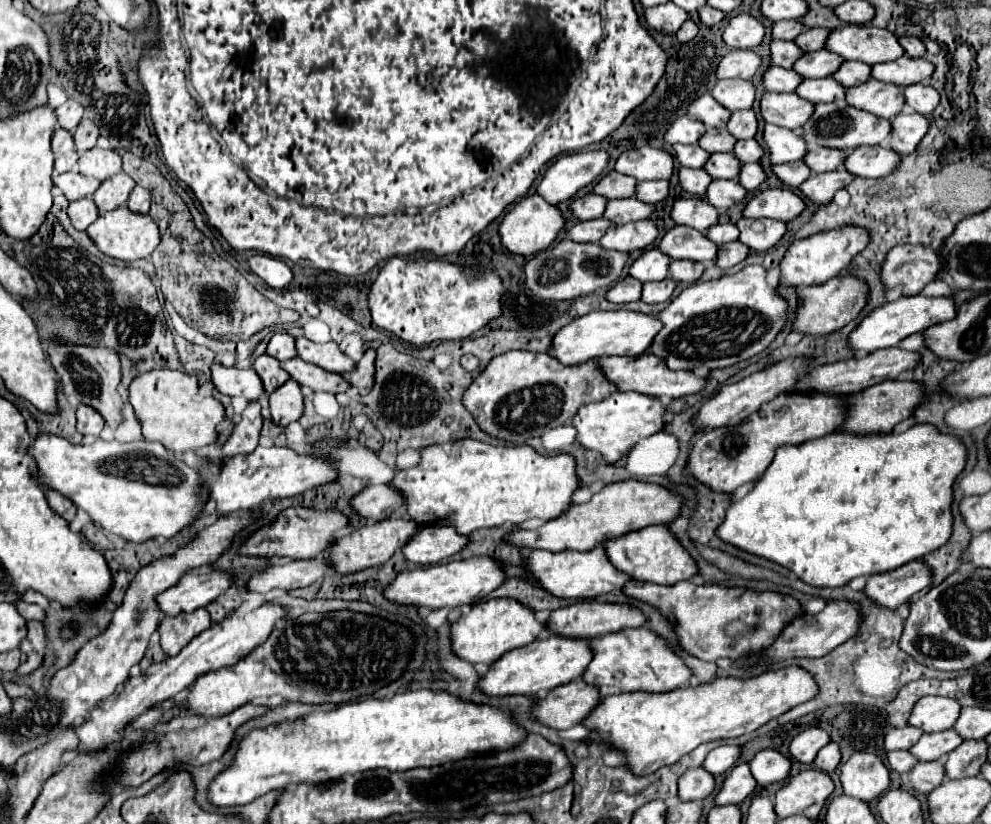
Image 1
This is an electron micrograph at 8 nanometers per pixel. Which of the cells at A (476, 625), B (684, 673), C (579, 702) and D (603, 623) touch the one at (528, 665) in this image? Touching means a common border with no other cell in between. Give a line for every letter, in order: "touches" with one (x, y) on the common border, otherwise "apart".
A: touches (518, 647)
B: touches (587, 662)
C: touches (557, 686)
D: touches (565, 636)

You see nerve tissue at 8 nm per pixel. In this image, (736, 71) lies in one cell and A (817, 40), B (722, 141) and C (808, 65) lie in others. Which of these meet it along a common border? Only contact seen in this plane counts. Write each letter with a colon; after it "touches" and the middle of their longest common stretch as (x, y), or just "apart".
A: apart
B: apart
C: apart

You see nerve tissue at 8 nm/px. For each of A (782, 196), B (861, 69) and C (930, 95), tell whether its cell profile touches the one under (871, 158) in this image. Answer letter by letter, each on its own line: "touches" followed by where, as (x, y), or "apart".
A: apart
B: apart
C: apart

